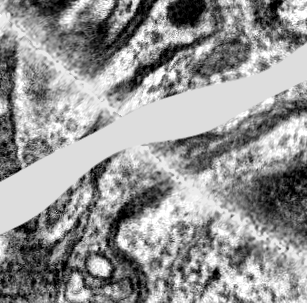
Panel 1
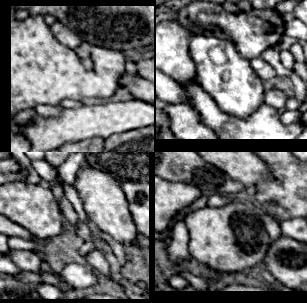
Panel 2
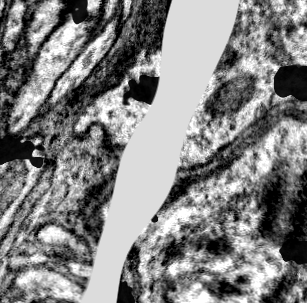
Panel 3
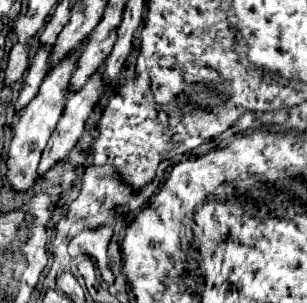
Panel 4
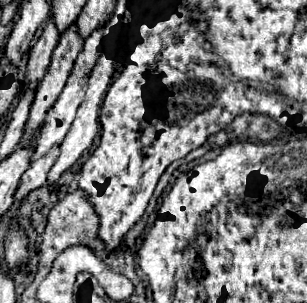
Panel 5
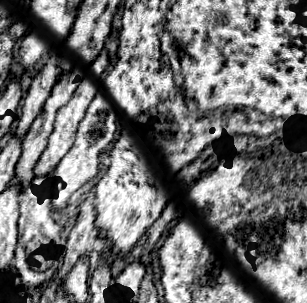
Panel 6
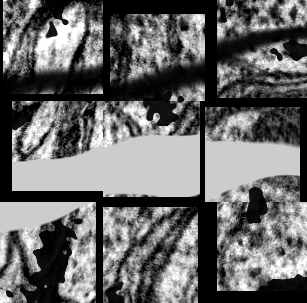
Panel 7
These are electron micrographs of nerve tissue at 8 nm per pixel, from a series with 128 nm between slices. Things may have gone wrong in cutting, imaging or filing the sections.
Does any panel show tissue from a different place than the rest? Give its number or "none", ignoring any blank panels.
2

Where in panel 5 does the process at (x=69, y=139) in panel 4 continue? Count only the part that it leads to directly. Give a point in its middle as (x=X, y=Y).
(x=34, y=178)

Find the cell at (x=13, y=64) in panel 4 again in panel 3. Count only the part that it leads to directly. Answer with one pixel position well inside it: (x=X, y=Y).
(x=14, y=25)

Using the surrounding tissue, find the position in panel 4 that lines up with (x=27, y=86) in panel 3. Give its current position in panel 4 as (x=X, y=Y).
(x=44, y=90)

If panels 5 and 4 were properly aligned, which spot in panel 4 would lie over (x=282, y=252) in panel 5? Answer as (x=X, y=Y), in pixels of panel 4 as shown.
(x=278, y=248)

